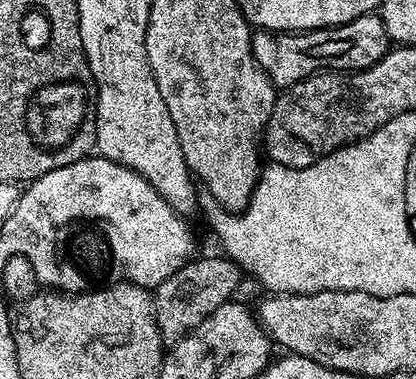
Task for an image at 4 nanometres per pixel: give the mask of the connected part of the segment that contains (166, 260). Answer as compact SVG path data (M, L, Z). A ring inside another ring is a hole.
M99 154L42 174L21 191L16 204L32 208L32 212L28 212L32 224L24 224L24 228L28 228L28 232L24 232L24 236L28 236L24 244L32 244L32 248L57 248L63 232L74 232L79 220L97 224L111 259L114 264L116 260L124 275L121 277L140 288L156 289L170 274L193 259L195 253L192 251L196 240L191 226L184 221L187 219L174 211L146 178Z

